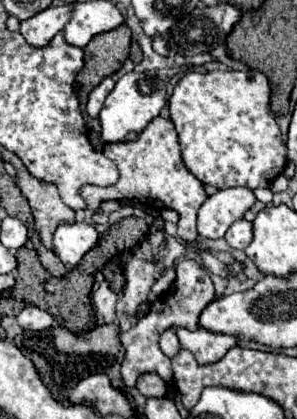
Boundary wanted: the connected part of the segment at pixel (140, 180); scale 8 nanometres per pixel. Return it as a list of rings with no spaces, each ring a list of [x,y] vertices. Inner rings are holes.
[[[154,117],[150,125],[140,133],[140,137],[132,143],[106,143],[102,153],[110,157],[118,171],[120,179],[116,185],[100,189],[94,185],[84,185],[82,187],[82,197],[88,203],[92,211],[98,211],[102,201],[108,199],[136,199],[144,205],[152,205],[158,209],[158,203],[162,207],[174,209],[180,215],[180,227],[178,235],[186,241],[192,243],[198,235],[196,231],[196,211],[200,209],[202,201],[206,201],[204,185],[182,165],[182,155],[180,155],[180,145],[178,145],[178,135],[174,133],[174,125],[170,119]]]

